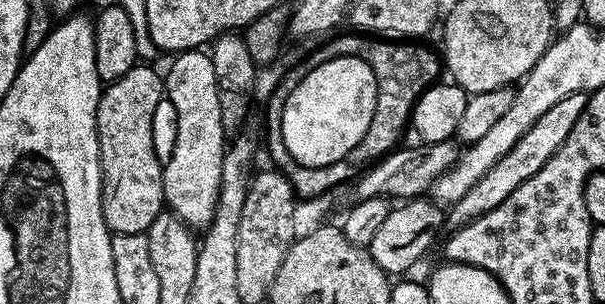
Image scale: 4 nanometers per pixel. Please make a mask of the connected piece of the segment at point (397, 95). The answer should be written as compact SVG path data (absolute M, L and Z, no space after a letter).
M372 36L360 37L360 58L366 60L370 64L370 68L376 77L378 84L378 100L374 108L374 120L370 120L370 128L366 132L366 136L362 136L358 147L358 154L364 158L372 158L371 160L379 160L389 152L397 149L400 137L404 134L404 129L407 131L410 126L412 110L416 106L420 95L437 81L436 78L442 74L442 62L432 50L427 50L426 47L420 46L424 44L413 44L408 40L377 40Z

